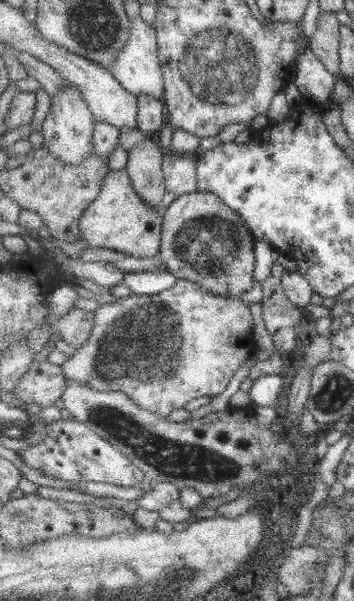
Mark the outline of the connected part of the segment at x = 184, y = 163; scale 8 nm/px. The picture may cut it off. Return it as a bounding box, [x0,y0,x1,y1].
[163,150,199,196]

